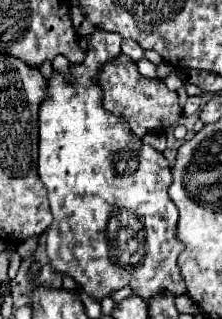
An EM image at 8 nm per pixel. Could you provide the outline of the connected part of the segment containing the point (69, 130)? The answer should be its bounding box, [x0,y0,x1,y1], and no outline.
[39,29,187,301]

